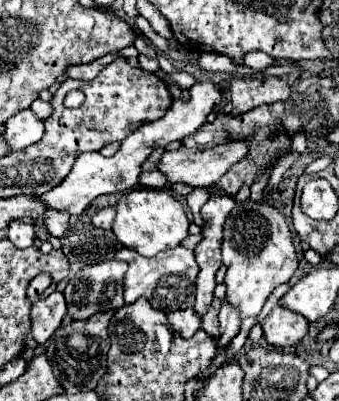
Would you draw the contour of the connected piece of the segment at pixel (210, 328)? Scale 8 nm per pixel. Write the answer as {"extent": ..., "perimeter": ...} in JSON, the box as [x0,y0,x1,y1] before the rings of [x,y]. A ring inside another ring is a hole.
{"extent":[201,299,221,341],"perimeter":[[[213,299],[211,303],[211,309],[201,317],[201,329],[213,339],[213,341],[219,341],[219,321],[217,321],[217,313],[219,313],[219,305],[221,305],[221,299]]]}

